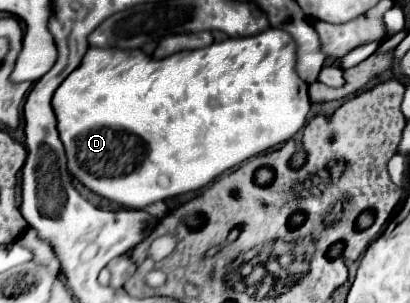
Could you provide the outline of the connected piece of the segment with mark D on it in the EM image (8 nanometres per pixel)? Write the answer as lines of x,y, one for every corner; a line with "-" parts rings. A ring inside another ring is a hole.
269,27
267,31
253,35
253,37
241,37
241,39
229,37
225,41
213,43
205,49
175,53
173,57
159,59
159,61
151,59
141,49
89,47
81,65
61,83
61,87
57,87
57,91
53,95
53,111
57,117
57,129
59,129
61,141
67,151
67,167
85,187
89,187
97,195
111,199
113,203
119,203
129,209
141,209
149,203
163,201
167,197
175,197
175,195
205,187
209,181
213,181
223,171
239,165
241,161
245,161
261,151
267,151
279,143
289,141
297,131
303,129
311,103
309,103
309,95
307,95
307,83
301,81
301,77
297,75
295,63
297,63
297,43
293,41
293,37
289,37
287,31
273,29
273,27

